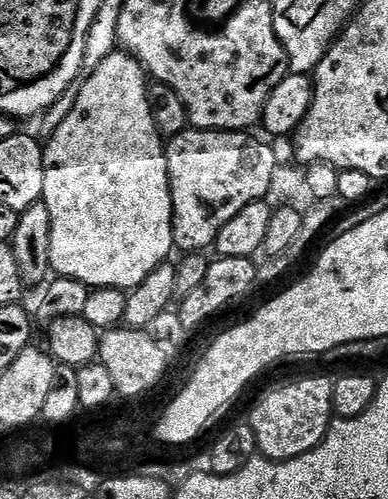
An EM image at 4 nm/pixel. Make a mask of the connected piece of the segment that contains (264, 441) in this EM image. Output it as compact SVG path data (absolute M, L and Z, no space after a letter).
M303 377L271 389L251 409L249 424L258 452L270 461L289 461L318 447L333 420L333 384L323 377Z

